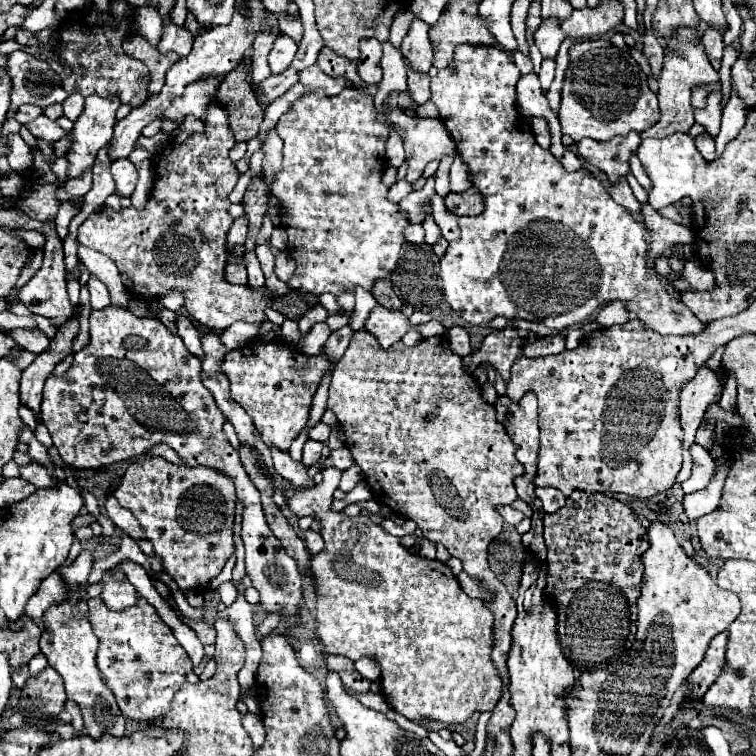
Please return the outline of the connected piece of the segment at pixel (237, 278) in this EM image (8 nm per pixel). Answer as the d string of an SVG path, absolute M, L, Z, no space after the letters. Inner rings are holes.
M226 265L226 279L232 283L246 283L246 267L244 265Z

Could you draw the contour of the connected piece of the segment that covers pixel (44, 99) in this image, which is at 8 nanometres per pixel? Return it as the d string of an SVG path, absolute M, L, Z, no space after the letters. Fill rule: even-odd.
M17 50L10 55L8 67L14 85L10 109L18 109L24 103L34 103L46 109L48 105L62 103L68 97L58 73L46 61Z

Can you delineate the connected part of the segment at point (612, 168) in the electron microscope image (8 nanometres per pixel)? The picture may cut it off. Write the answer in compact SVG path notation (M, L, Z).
M630 133L628 137L614 137L610 141L594 141L580 139L576 143L578 155L586 159L590 165L604 171L610 183L616 183L620 177L628 173L628 157L640 145L640 135Z

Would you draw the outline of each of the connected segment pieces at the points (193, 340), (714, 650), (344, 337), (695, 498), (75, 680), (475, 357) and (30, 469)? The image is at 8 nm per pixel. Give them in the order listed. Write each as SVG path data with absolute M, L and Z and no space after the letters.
M178 315L176 317L176 331L182 337L182 341L184 341L184 345L188 347L190 353L198 353L198 357L204 355L202 345L200 345L200 333L190 319L186 319L184 315Z
M726 631L718 633L712 641L710 647L702 659L702 663L692 671L690 679L690 695L694 699L702 699L702 695L706 693L706 689L716 681L722 665L724 665L724 649L726 649Z
M344 325L342 329L338 329L330 335L330 339L326 341L326 349L328 349L328 357L332 357L332 363L336 363L344 355L352 333L354 331L350 329L350 325Z
M726 457L720 459L710 485L706 489L702 489L702 491L696 491L696 493L690 493L690 495L684 497L684 509L686 509L686 513L688 513L688 517L692 521L706 515L706 513L712 513L718 507L722 487L724 487L724 479L728 475L728 467L730 467L728 459Z
M82 551L70 565L62 565L56 571L68 585L68 597L60 603L52 603L44 611L44 631L40 637L40 651L46 655L48 663L62 675L68 699L76 701L84 715L86 733L92 737L100 737L102 733L110 733L122 737L124 729L124 715L120 713L112 691L108 689L106 681L100 675L96 665L96 651L98 651L98 637L92 633L92 625L88 621L88 577L92 573L92 553Z
M514 325L492 331L490 335L484 337L480 349L476 349L470 357L464 359L464 369L472 373L478 363L490 363L502 375L504 383L508 383L510 367L522 355L524 343L526 343L524 337L518 335L518 329Z
M28 463L28 465L20 465L20 477L32 485L38 485L38 487L52 487L52 479L50 475L46 473L46 469L38 463Z

